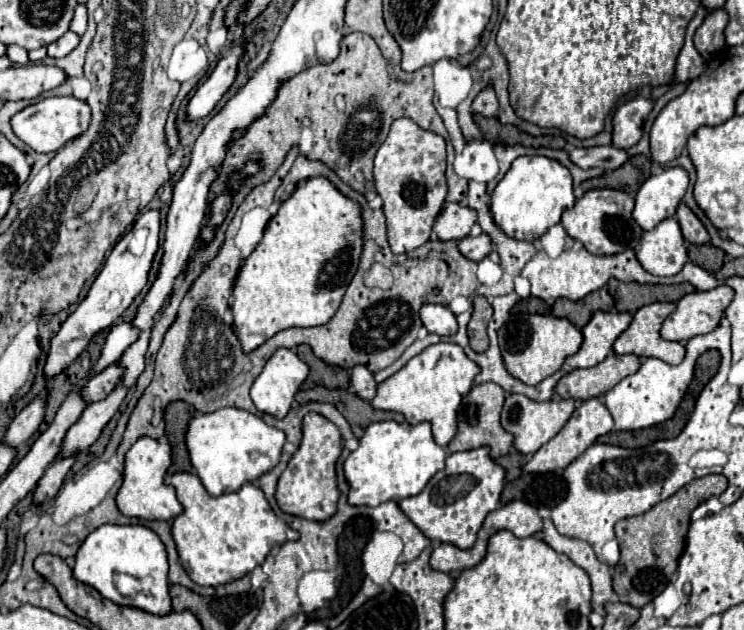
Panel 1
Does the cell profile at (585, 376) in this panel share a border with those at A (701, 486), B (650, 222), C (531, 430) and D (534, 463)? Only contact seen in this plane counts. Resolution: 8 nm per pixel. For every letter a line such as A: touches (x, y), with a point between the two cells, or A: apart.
A: apart
B: apart
C: touches (566, 398)
D: touches (590, 398)

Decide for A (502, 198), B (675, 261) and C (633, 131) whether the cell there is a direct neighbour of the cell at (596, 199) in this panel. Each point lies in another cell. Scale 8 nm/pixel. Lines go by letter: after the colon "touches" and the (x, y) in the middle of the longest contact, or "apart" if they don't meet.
A: touches (567, 209)
B: touches (640, 241)
C: apart

